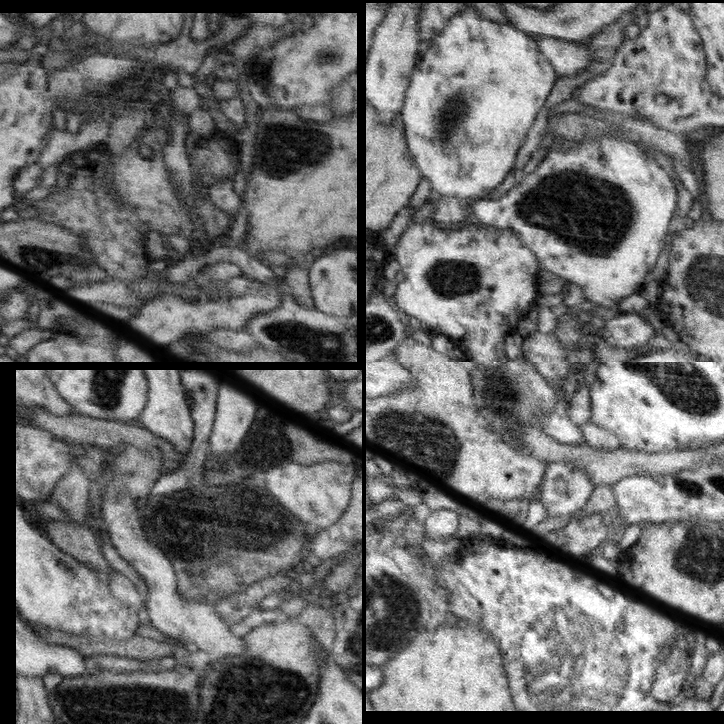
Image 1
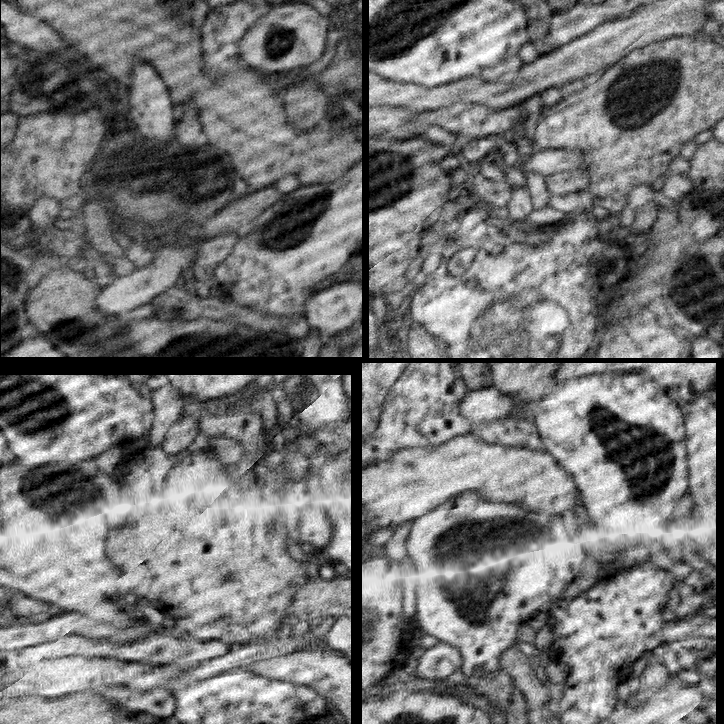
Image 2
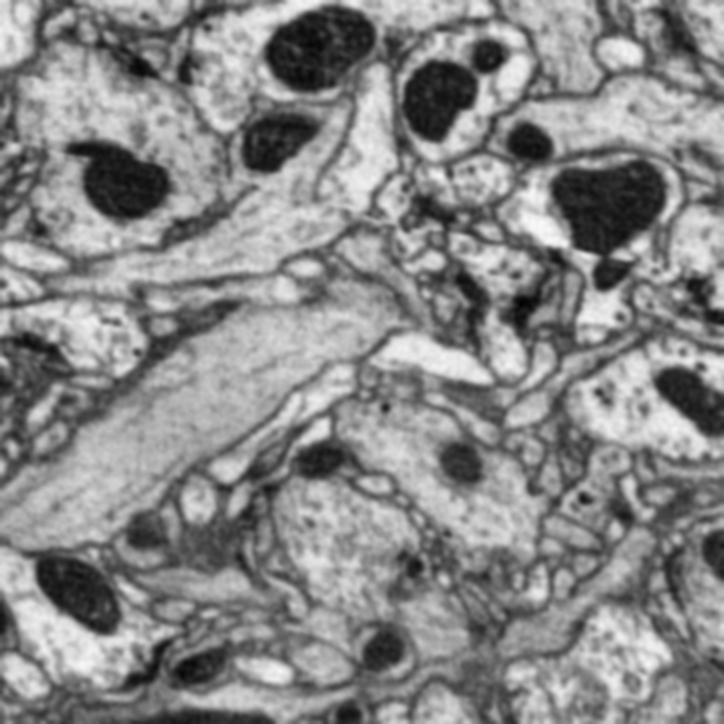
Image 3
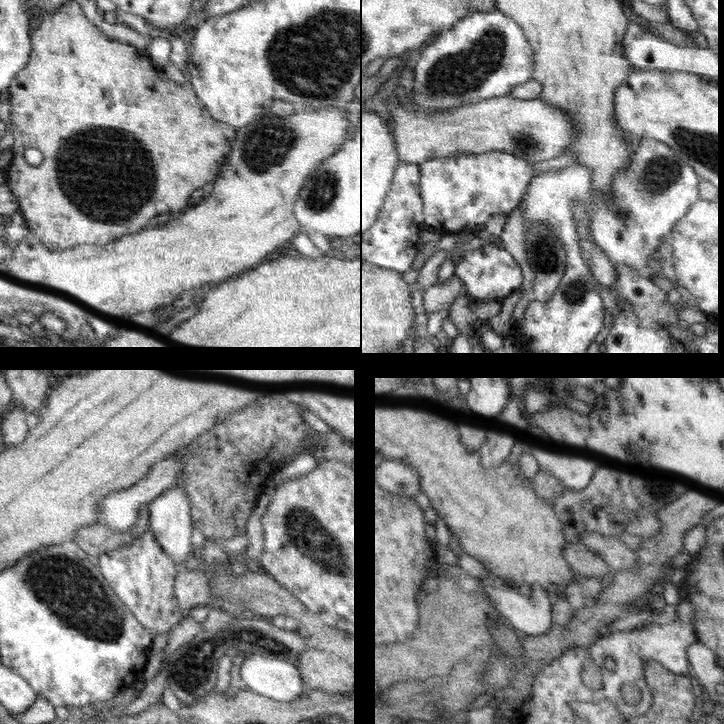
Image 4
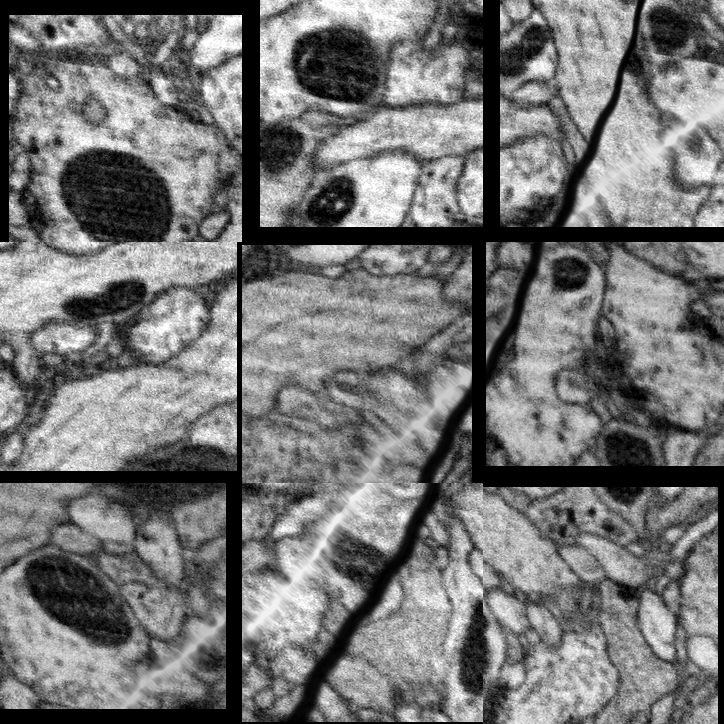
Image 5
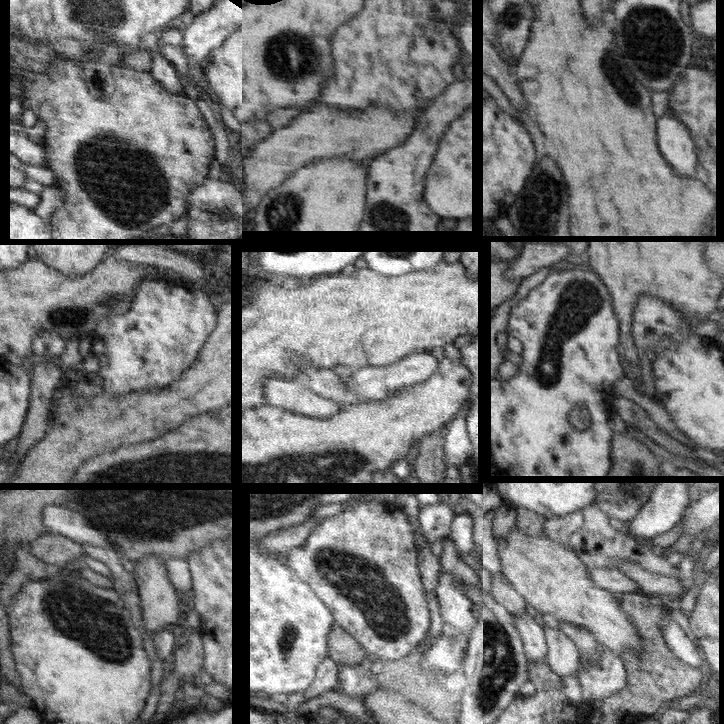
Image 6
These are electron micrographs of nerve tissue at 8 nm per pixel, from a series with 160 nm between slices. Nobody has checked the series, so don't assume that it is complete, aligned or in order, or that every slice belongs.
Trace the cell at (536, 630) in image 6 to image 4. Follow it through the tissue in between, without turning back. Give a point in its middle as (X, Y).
(529, 616)

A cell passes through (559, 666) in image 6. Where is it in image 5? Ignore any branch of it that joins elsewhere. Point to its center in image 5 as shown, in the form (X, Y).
(550, 632)

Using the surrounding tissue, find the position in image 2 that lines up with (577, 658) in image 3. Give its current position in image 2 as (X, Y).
(511, 299)

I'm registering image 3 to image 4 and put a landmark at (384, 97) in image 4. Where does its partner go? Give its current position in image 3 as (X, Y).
(379, 96)

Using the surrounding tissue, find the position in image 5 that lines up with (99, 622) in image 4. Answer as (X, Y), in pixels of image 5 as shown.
(94, 617)

